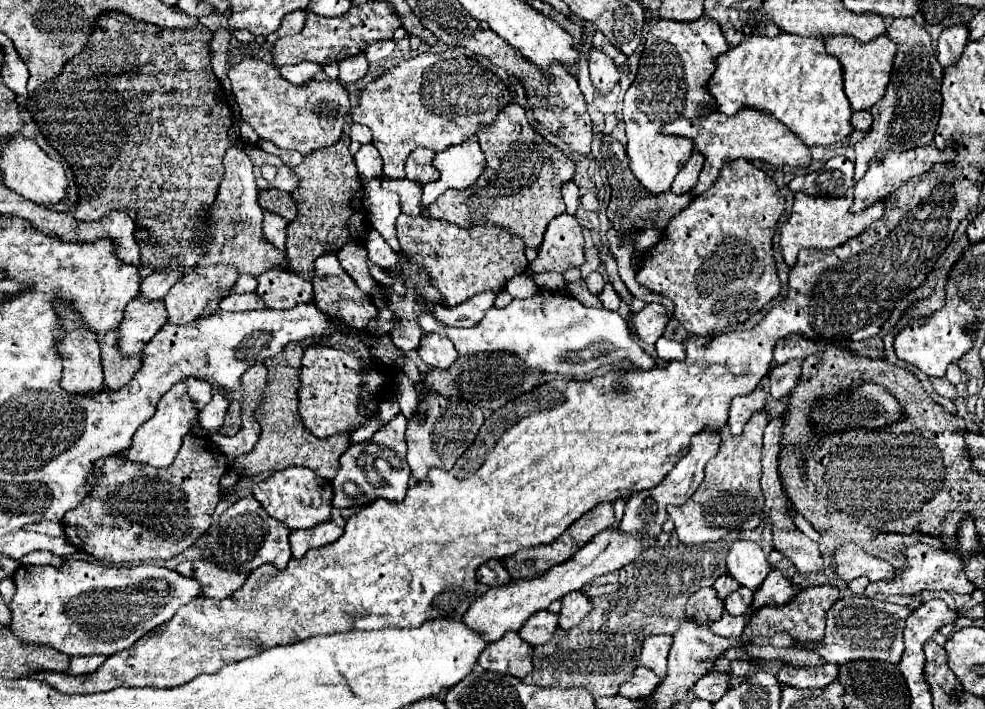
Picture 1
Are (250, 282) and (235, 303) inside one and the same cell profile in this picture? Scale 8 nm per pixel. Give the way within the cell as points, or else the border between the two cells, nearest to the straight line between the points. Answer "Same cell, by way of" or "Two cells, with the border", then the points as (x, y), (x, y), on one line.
Two cells, with the border (225, 296), (229, 296), (232, 294), (255, 293)

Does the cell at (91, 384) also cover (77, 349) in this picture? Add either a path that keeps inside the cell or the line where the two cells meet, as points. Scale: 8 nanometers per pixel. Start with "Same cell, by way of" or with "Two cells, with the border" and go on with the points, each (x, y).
Same cell, by way of (85, 383)

